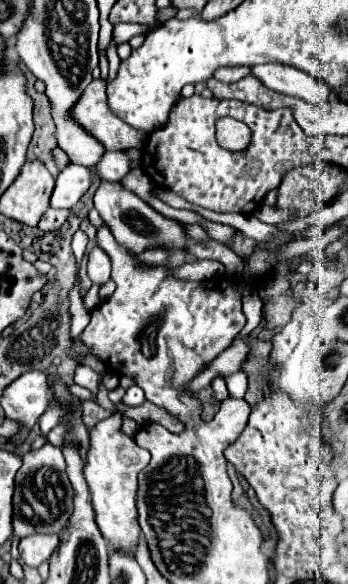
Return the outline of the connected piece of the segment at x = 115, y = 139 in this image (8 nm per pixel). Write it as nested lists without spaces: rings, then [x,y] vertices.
[[[93,80],[85,88],[83,96],[73,108],[73,116],[107,150],[141,150],[145,146],[147,132],[137,132],[137,128],[129,128],[129,124],[125,124],[109,110],[103,80]]]

